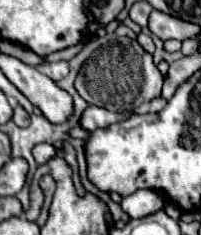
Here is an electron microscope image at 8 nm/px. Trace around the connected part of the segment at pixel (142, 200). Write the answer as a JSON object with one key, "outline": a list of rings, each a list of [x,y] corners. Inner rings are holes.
{"outline":[[[137,189],[135,193],[127,195],[121,201],[121,207],[131,219],[141,219],[145,215],[151,215],[151,213],[159,211],[163,207],[163,203],[161,203],[161,197],[155,191]]]}

